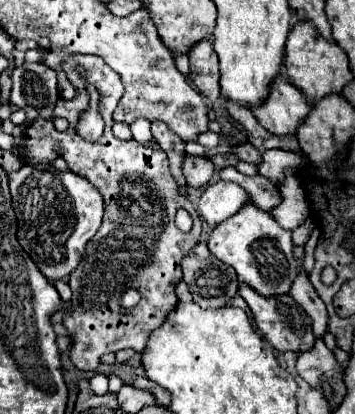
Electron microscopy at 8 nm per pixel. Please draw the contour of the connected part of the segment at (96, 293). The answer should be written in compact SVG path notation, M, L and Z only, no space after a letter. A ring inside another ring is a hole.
M79 95L71 101L59 99L53 109L53 119L67 119L67 131L57 131L53 119L39 117L23 131L23 141L25 159L33 165L55 161L59 155L53 141L59 141L63 147L61 157L71 171L91 181L105 201L103 225L93 241L89 241L81 265L69 275L73 299L63 319L63 325L73 335L71 361L81 371L95 371L105 353L117 353L127 347L141 353L151 333L159 329L175 309L175 287L183 277L181 261L199 243L201 217L189 197L181 195L169 171L169 159L157 141L149 145L141 145L135 139L121 141L111 133L111 121L107 121L99 141L83 139L77 133L77 123L87 107L87 95ZM181 207L193 217L193 229L189 233L179 231L175 225L175 211ZM127 289L135 289L141 295L141 301L129 309L121 305L121 297Z

